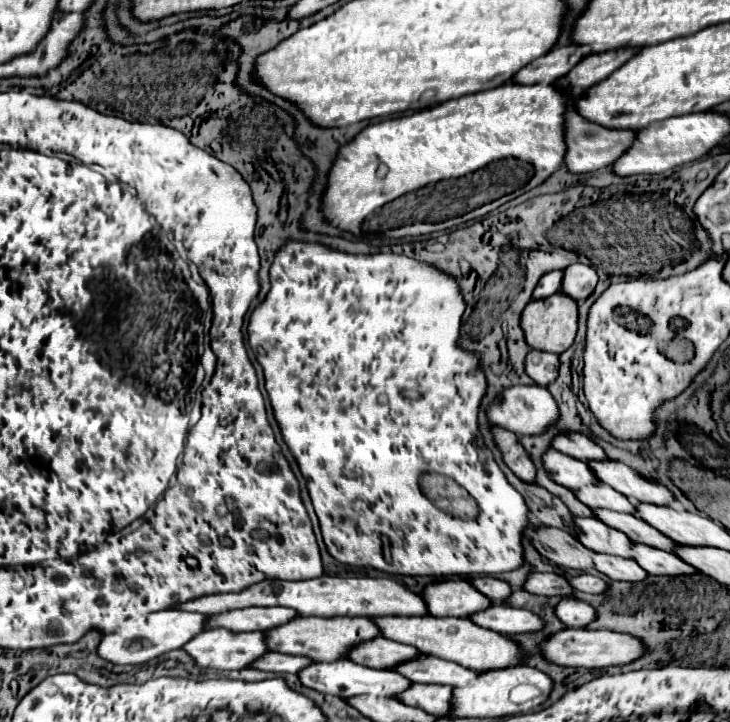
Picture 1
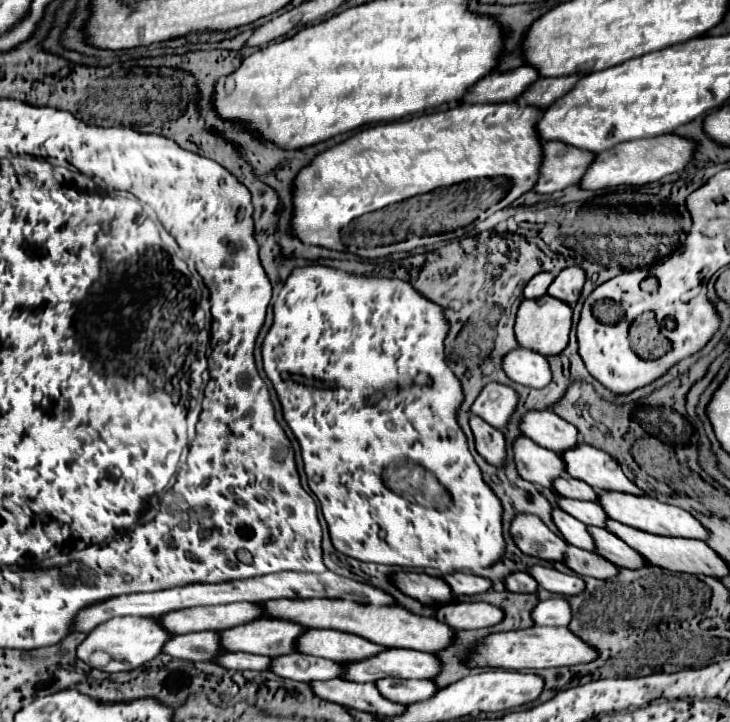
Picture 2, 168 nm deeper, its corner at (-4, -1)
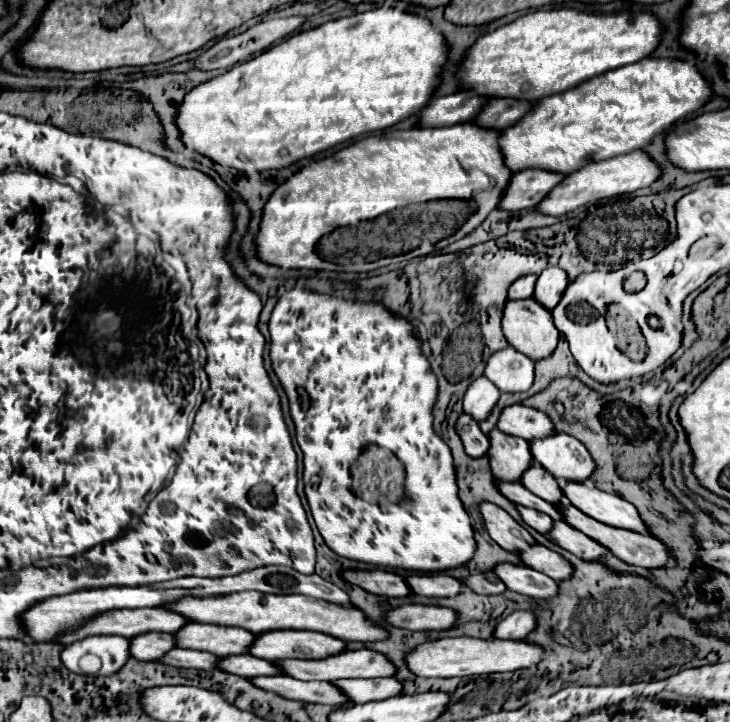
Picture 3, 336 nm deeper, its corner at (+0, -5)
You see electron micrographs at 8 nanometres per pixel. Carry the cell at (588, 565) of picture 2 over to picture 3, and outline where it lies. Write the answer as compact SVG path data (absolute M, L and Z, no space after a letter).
M530 546L520 552L520 558L526 566L536 568L538 572L554 578L554 580L566 580L568 576L574 574L574 566L562 558L558 552L546 548L546 546Z

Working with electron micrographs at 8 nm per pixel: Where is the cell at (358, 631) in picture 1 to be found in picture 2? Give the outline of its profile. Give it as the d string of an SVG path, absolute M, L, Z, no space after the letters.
M252 620L238 628L218 632L220 644L228 652L250 652L262 656L284 656L294 652L294 640L308 628L286 620Z

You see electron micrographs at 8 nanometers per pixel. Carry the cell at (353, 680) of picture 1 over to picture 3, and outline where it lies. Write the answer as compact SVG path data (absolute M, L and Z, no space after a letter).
M226 656L222 658L222 670L244 678L254 676L282 676L282 668L274 662L256 656Z

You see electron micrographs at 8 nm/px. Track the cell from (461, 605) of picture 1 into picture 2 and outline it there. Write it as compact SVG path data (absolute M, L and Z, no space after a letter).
M396 572L390 582L406 596L420 600L422 604L446 604L452 602L452 590L442 578L434 578L418 572Z

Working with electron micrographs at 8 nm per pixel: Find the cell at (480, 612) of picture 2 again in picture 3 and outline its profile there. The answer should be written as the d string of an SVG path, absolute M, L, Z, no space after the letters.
M406 604L388 612L388 622L408 630L450 630L458 622L458 614L452 608Z

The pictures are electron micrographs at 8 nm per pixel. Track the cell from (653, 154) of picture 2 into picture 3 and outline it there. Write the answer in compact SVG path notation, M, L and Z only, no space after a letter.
M636 150L630 154L622 154L622 156L614 156L610 160L602 160L602 162L594 162L588 164L586 168L580 168L578 172L568 174L562 184L558 184L548 196L546 200L542 200L540 210L544 214L552 214L552 216L562 216L566 212L576 210L578 206L584 206L588 202L594 200L602 200L602 198L612 198L612 196L620 196L620 194L630 194L636 192L640 188L648 188L650 184L654 184L658 178L662 176L662 168L654 162L654 158L650 154L646 154L644 150Z

